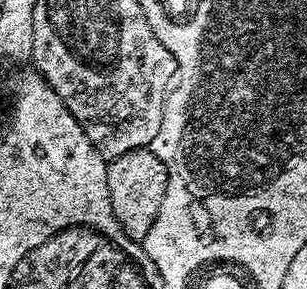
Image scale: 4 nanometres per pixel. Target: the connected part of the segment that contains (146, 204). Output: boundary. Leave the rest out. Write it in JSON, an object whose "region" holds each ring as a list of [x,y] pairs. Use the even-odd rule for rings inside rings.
{"region":[[[149,148],[132,150],[112,159],[108,168],[107,188],[111,196],[113,215],[119,220],[128,238],[144,243],[147,232],[151,232],[151,224],[155,224],[155,216],[159,216],[159,208],[167,192],[167,168],[164,167],[163,161],[159,160],[159,156],[155,156]]]}

